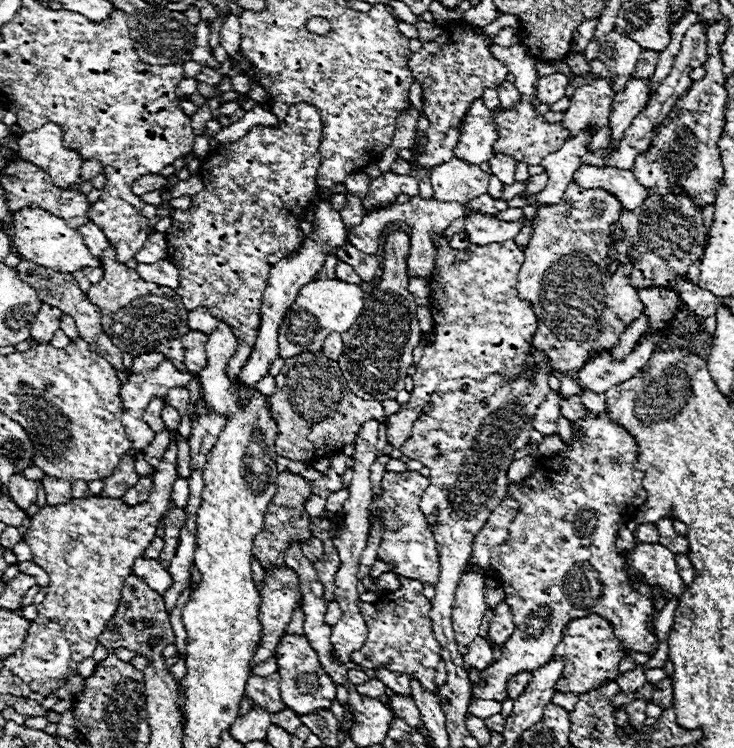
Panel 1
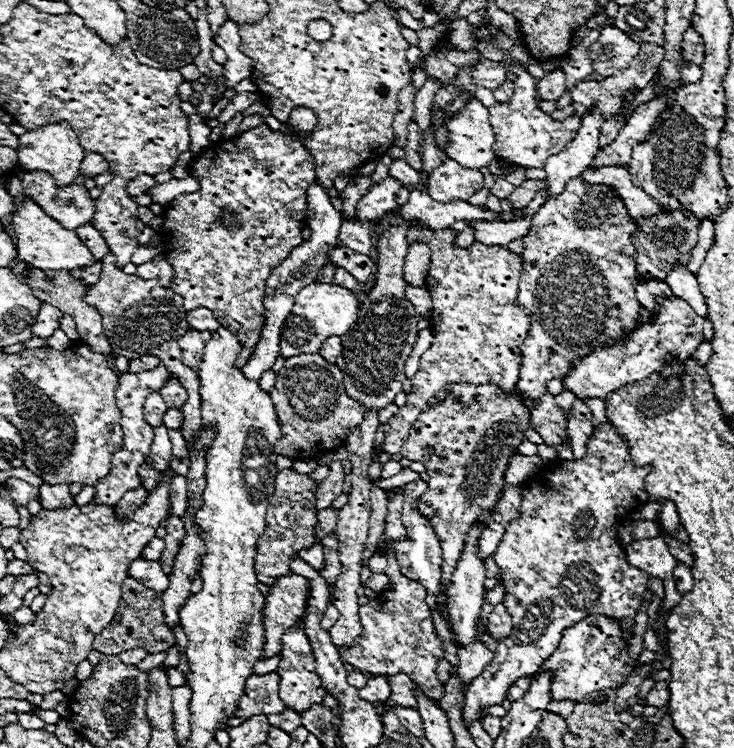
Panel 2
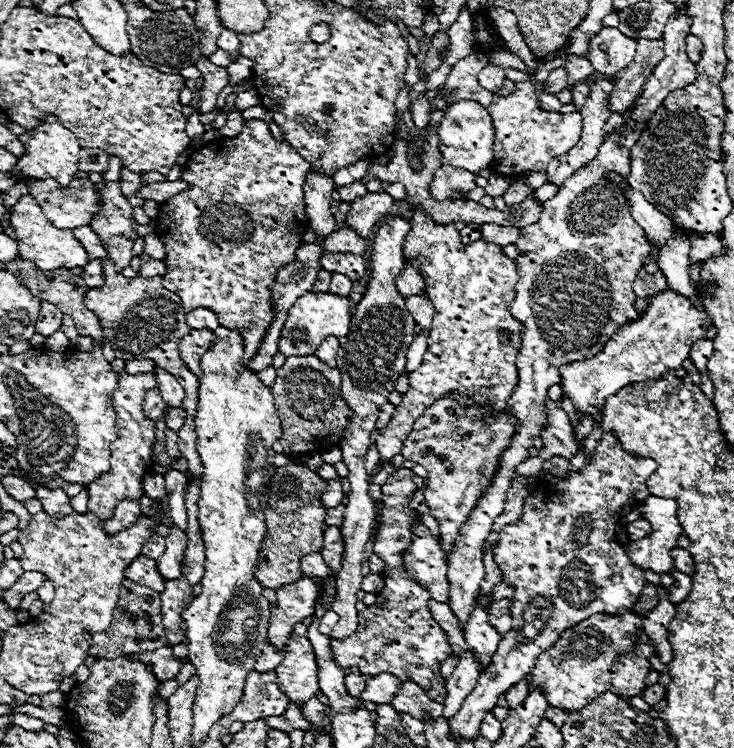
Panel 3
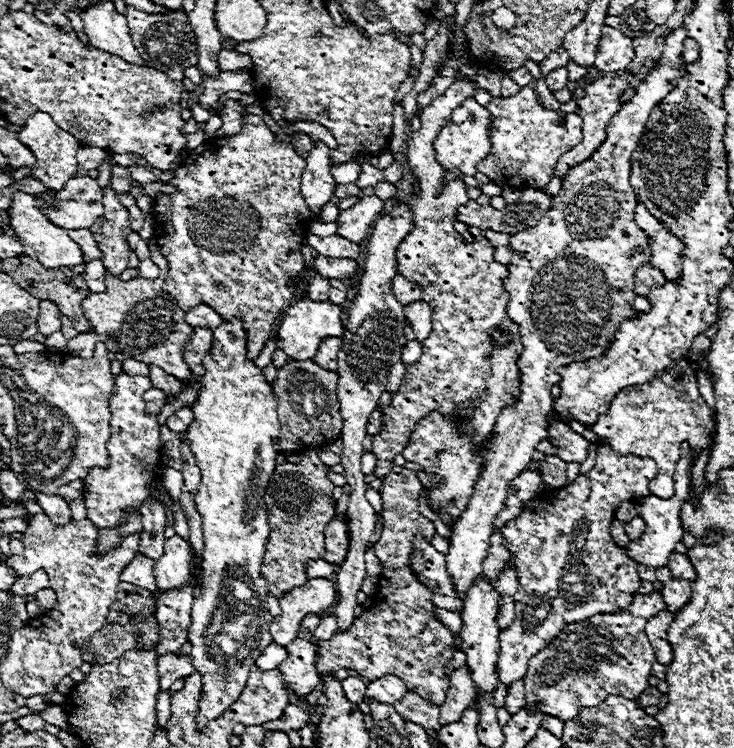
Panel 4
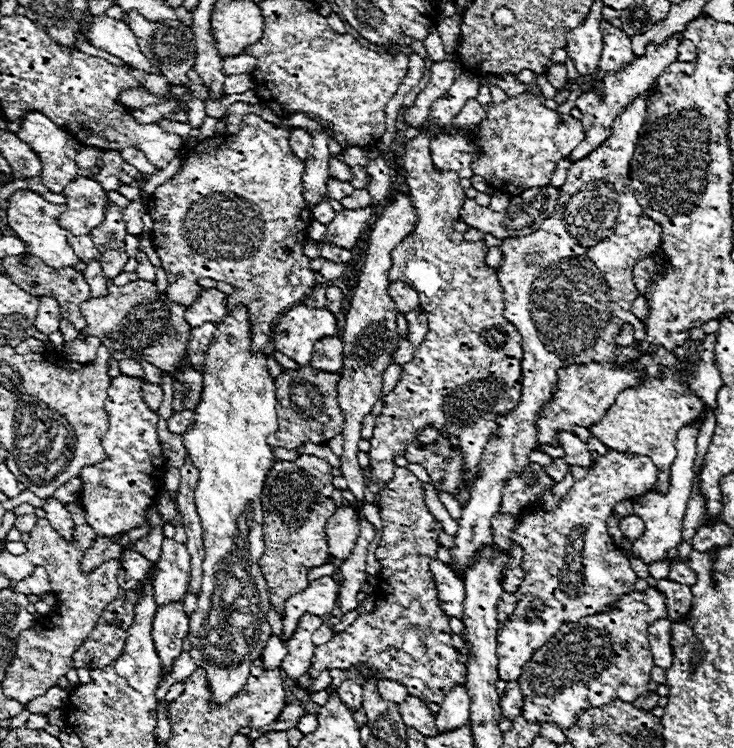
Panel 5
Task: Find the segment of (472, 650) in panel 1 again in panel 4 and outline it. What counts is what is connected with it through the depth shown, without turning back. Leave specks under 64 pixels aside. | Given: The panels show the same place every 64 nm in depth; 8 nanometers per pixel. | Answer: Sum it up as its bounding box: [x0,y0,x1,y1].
[440,666,474,726]

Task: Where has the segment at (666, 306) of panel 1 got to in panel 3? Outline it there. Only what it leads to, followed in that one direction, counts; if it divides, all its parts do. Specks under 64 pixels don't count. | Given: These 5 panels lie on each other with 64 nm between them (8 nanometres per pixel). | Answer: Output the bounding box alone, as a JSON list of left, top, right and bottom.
[634,268,668,298]

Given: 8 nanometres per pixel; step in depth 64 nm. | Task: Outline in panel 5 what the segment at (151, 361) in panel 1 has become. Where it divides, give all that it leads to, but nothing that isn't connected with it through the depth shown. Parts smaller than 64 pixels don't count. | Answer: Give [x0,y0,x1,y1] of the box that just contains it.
[120,358,142,378]

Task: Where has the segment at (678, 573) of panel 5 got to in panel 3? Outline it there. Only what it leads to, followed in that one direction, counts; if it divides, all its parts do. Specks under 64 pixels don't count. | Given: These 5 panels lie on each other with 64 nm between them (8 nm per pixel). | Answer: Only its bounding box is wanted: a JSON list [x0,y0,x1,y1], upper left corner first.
[672,548,694,576]

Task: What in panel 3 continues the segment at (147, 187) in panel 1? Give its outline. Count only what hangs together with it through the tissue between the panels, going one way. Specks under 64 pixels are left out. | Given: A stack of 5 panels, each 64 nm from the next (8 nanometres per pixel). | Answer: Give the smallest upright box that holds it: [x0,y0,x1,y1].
[120,170,144,196]

